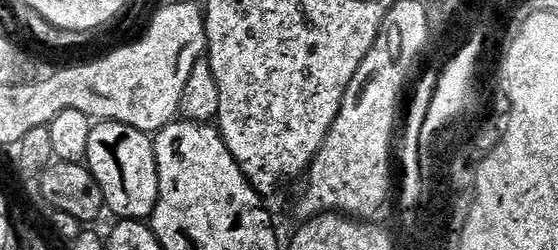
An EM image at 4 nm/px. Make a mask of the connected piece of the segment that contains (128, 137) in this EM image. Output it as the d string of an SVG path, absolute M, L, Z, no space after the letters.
M113 121L93 124L90 131L90 143L86 147L86 169L97 181L103 197L103 204L108 211L110 209L111 213L117 216L117 220L142 223L151 218L158 203L160 180L158 179L158 167L156 166L156 146L149 134Z

